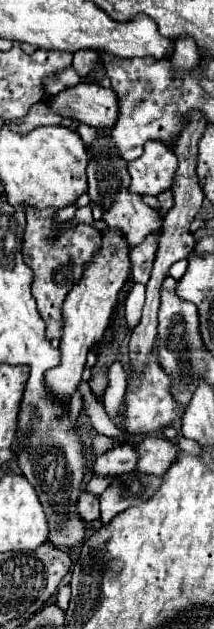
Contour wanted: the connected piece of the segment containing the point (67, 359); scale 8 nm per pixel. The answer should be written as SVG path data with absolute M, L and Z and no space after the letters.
M107 228L101 236L99 252L95 252L95 256L89 260L77 288L73 288L69 292L69 296L63 304L65 328L63 328L63 338L61 338L61 344L59 344L61 364L57 368L49 370L47 376L45 376L47 388L61 402L67 402L71 398L71 394L75 392L77 384L81 382L81 374L83 374L83 368L85 368L85 358L87 358L89 346L97 344L103 338L103 332L107 330L107 326L111 322L119 290L129 278L129 266L131 266L131 262L129 262L127 240L123 240L123 236L119 236L119 232Z

